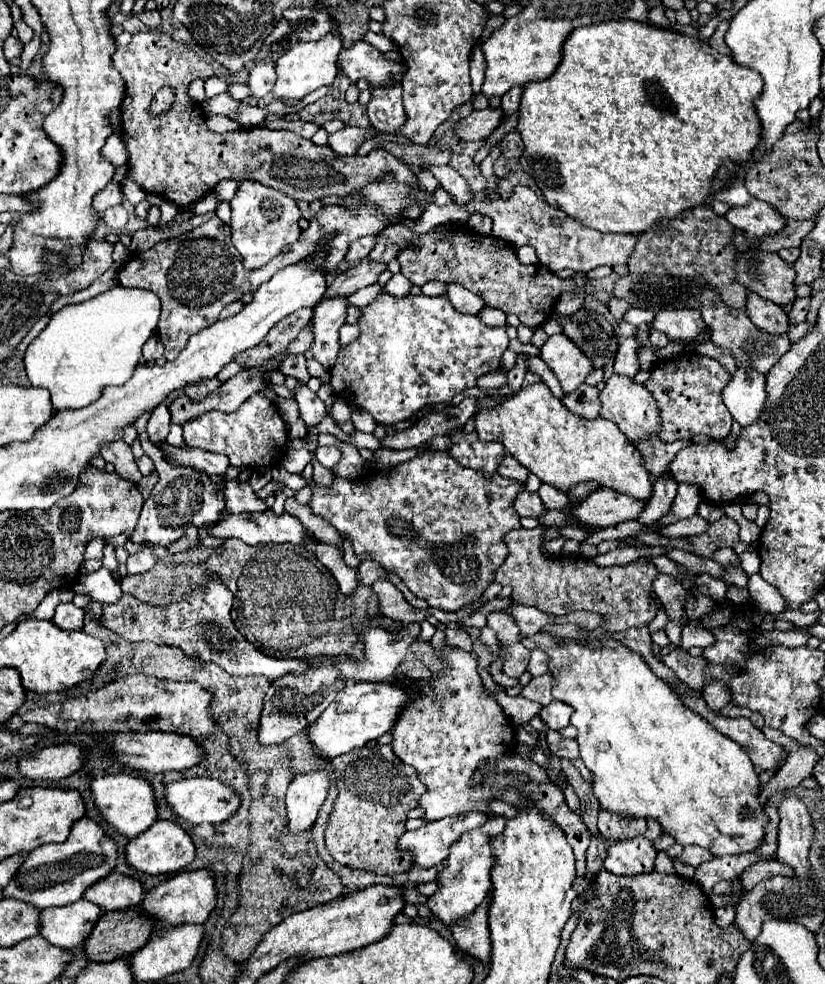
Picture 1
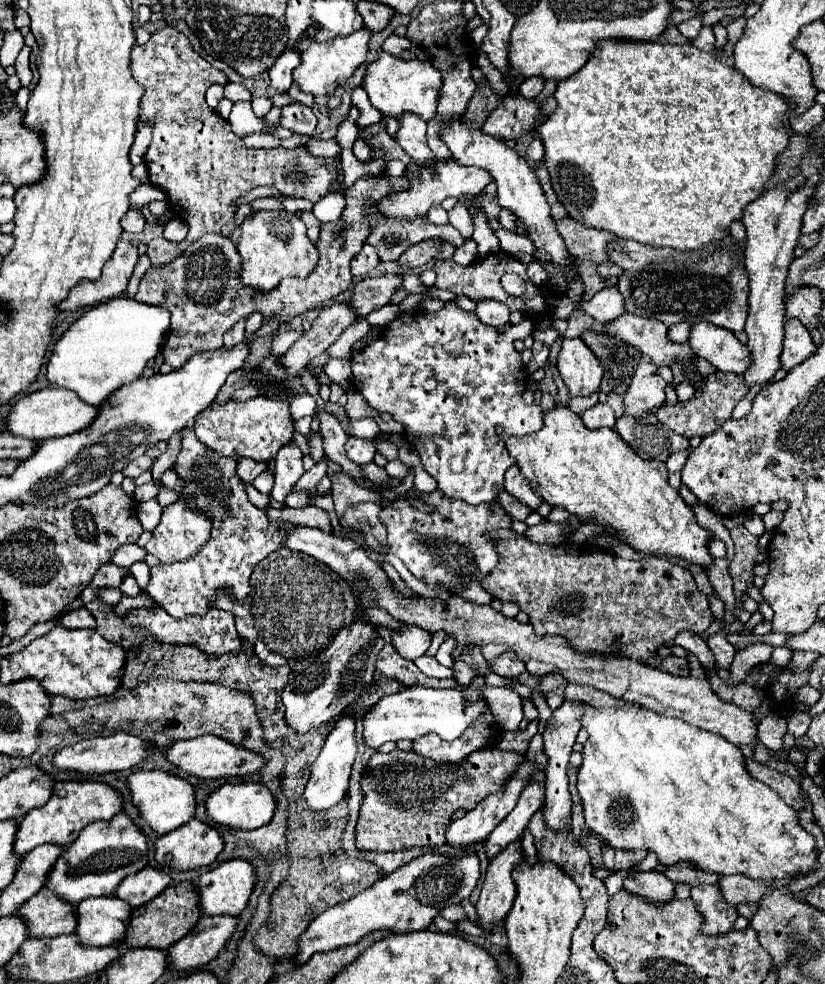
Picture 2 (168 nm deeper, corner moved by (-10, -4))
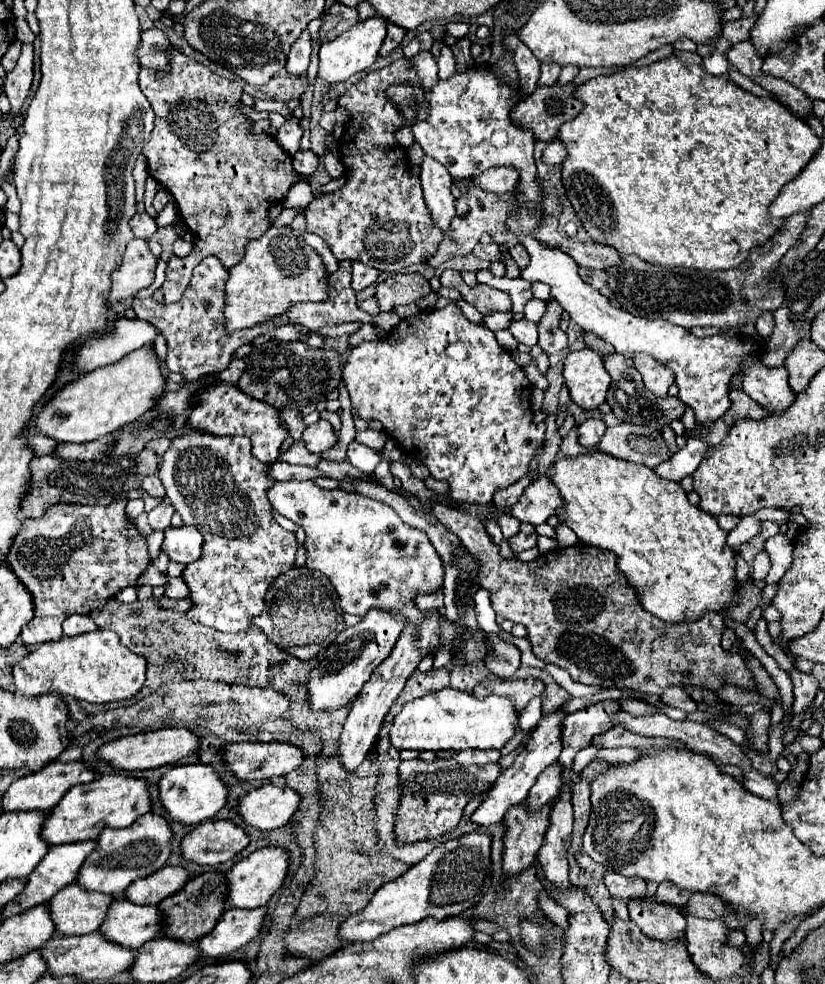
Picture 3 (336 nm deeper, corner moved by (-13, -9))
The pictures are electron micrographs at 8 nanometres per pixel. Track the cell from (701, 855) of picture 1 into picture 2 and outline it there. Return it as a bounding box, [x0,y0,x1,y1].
[665,863,719,887]

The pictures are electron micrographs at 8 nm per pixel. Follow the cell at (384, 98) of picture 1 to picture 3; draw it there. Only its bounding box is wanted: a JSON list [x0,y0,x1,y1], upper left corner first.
[420,154,456,232]

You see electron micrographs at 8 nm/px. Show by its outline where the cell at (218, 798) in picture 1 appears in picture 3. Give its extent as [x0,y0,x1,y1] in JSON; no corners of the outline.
[238,784,300,830]

